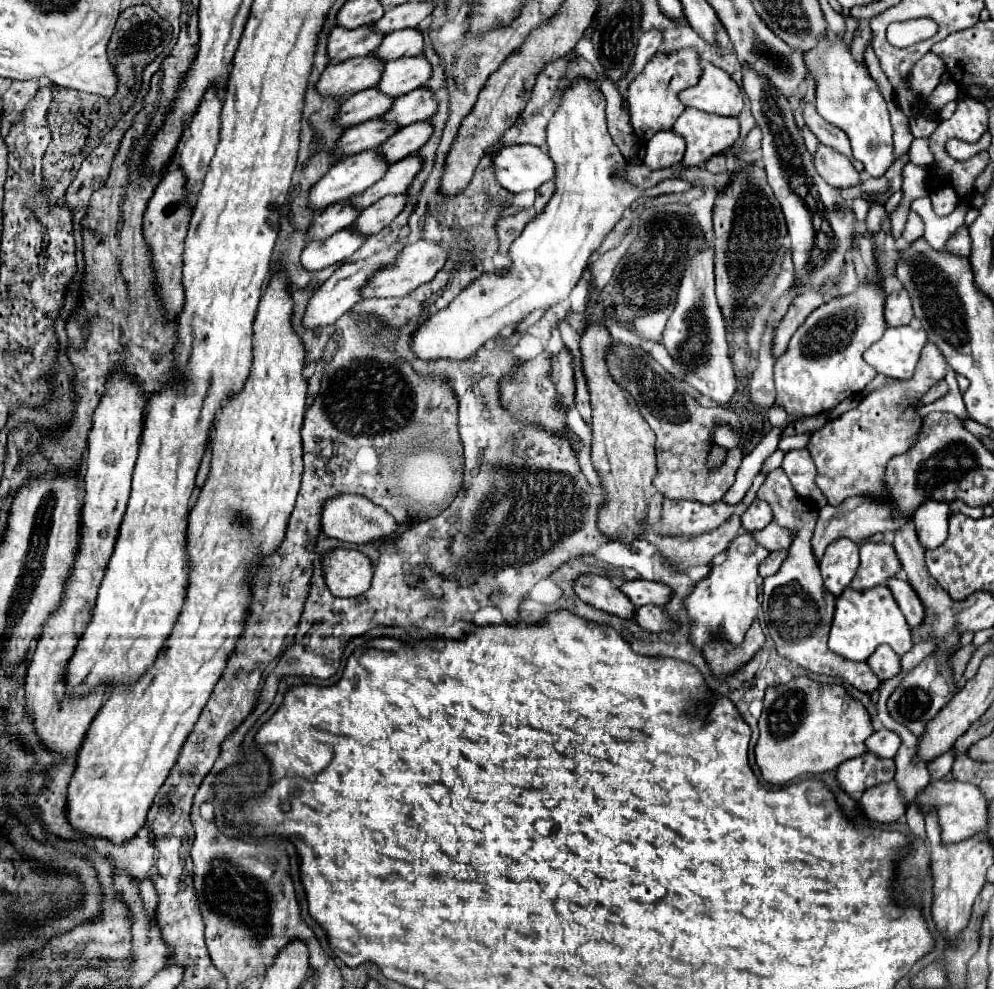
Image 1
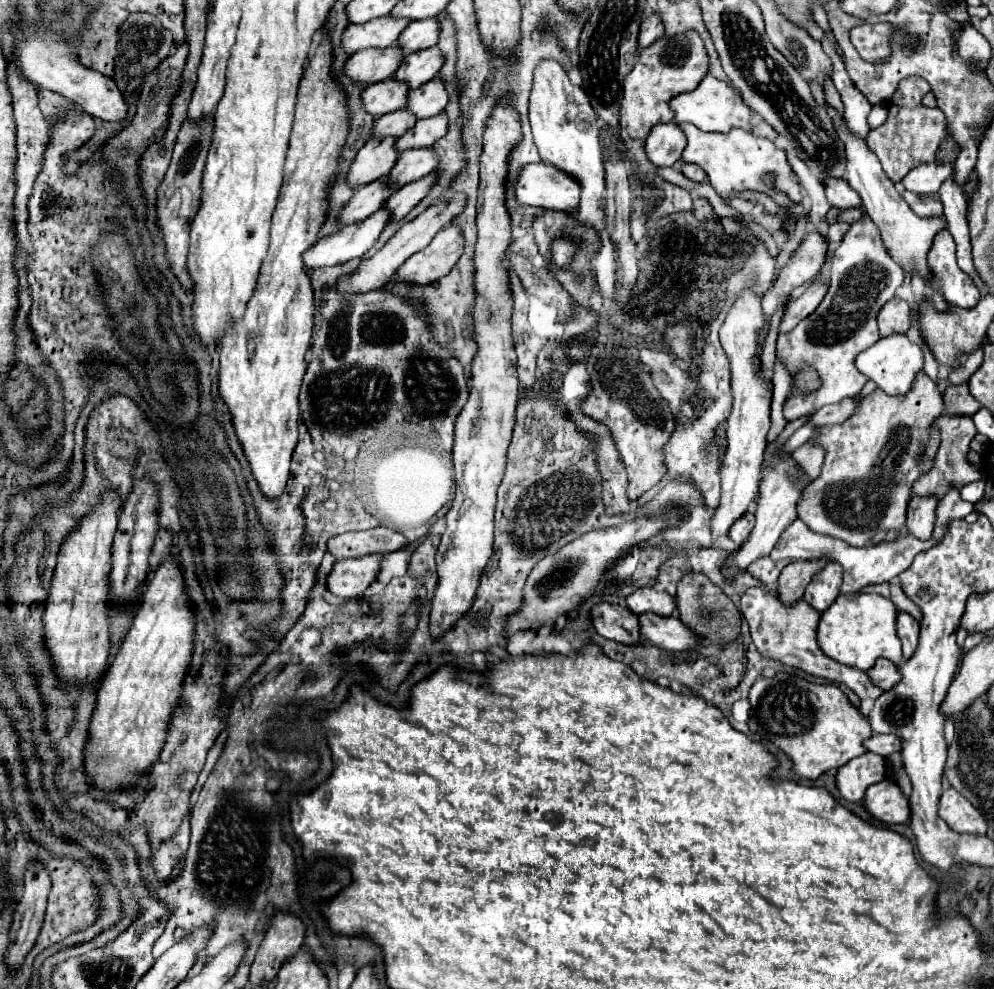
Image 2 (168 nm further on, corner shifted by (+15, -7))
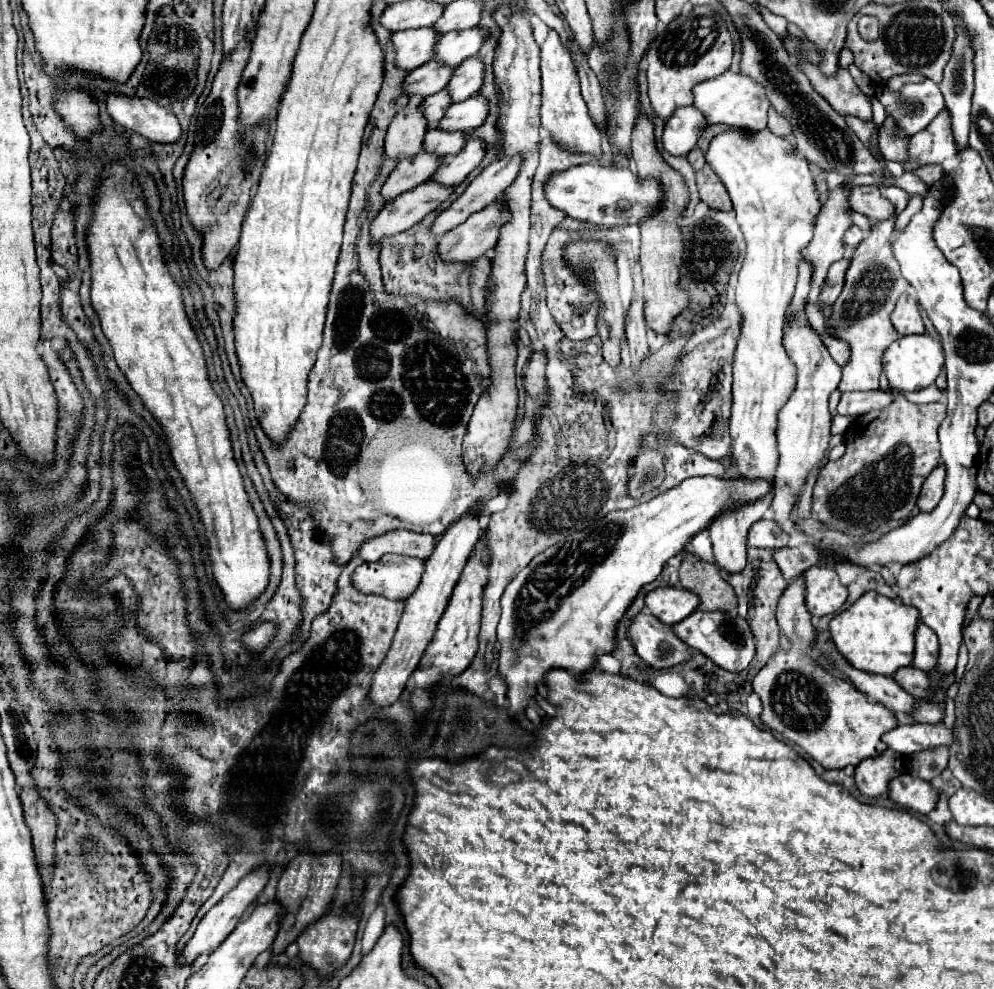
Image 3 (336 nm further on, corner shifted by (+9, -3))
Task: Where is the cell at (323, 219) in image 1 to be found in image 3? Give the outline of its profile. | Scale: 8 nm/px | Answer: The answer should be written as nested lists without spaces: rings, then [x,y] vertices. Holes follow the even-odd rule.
[[[422,150],[418,156],[400,160],[396,170],[390,174],[390,178],[384,184],[382,196],[386,196],[386,200],[394,200],[398,194],[430,180],[434,172],[438,170],[440,162],[442,162],[440,156],[426,152],[426,150]]]

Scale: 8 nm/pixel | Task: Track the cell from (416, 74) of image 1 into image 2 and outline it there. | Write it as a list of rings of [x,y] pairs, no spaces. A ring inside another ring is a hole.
[[[426,48],[420,52],[412,52],[406,54],[402,64],[398,66],[398,70],[394,72],[394,80],[406,82],[408,88],[418,88],[420,84],[432,80],[436,76],[436,72],[442,68],[442,54],[438,48]]]

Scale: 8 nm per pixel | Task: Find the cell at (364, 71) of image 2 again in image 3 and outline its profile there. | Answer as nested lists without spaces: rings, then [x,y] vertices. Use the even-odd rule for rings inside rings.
[[[432,28],[418,30],[402,30],[392,34],[392,42],[396,46],[396,64],[406,70],[414,70],[432,60],[436,52],[436,42],[440,34]]]

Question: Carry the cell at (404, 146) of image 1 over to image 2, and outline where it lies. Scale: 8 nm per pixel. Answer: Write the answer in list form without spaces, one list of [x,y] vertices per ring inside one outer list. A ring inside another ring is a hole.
[[[444,112],[426,120],[416,120],[414,128],[396,140],[396,150],[398,154],[402,154],[404,150],[412,150],[412,148],[428,148],[446,134],[446,128],[448,122]]]

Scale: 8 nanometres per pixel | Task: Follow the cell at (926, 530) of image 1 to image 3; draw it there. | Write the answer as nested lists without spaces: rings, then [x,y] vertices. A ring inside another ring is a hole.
[[[938,464],[924,480],[922,492],[918,496],[918,506],[922,512],[934,510],[936,504],[940,502],[940,498],[944,496],[944,476],[946,476],[946,468],[944,468],[944,464]]]

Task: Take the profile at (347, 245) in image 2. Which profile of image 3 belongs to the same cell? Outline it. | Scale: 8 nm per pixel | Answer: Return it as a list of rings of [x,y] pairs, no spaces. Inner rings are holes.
[[[426,180],[418,188],[412,188],[396,196],[392,202],[386,204],[380,216],[376,216],[370,230],[372,238],[382,240],[382,236],[394,236],[398,232],[412,228],[426,214],[430,214],[442,202],[446,202],[452,192],[454,186],[444,186],[436,180]]]

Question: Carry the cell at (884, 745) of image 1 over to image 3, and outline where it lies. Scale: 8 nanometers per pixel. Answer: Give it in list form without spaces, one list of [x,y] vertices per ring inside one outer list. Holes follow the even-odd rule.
[[[906,724],[898,726],[882,736],[888,748],[900,754],[914,754],[936,746],[950,746],[954,742],[954,730],[940,724]]]

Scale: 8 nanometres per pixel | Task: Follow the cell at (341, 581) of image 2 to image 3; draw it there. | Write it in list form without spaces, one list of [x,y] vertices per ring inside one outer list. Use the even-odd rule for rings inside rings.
[[[382,556],[378,562],[366,562],[354,574],[354,584],[362,592],[382,594],[390,600],[406,600],[414,594],[424,574],[424,562],[410,556]]]

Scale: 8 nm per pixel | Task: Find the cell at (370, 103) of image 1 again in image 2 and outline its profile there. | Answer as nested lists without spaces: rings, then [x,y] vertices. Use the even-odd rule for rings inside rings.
[[[384,80],[372,86],[366,86],[360,94],[360,100],[364,110],[376,118],[404,108],[406,94],[408,94],[408,88],[404,88],[404,84],[396,84],[396,80]]]

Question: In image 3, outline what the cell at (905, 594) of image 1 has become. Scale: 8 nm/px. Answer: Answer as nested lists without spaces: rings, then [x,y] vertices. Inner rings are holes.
[[[918,624],[916,632],[916,654],[914,654],[914,668],[932,672],[938,664],[938,636],[934,630],[926,628],[926,624]]]

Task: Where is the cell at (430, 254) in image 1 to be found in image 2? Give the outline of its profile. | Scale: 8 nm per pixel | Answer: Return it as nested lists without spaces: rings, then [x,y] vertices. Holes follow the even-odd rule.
[[[446,226],[432,238],[432,242],[426,248],[412,254],[398,268],[396,272],[398,282],[416,284],[416,286],[436,282],[438,278],[446,276],[452,270],[452,266],[458,262],[462,246],[464,240],[460,230],[454,226]]]

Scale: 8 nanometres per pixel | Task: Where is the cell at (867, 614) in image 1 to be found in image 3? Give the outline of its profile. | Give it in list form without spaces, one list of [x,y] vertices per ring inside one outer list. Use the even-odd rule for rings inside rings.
[[[866,592],[848,610],[840,612],[830,622],[830,636],[842,656],[858,670],[868,674],[894,676],[896,670],[910,666],[914,658],[914,632],[918,628],[916,608],[898,604],[880,596],[878,592]]]

